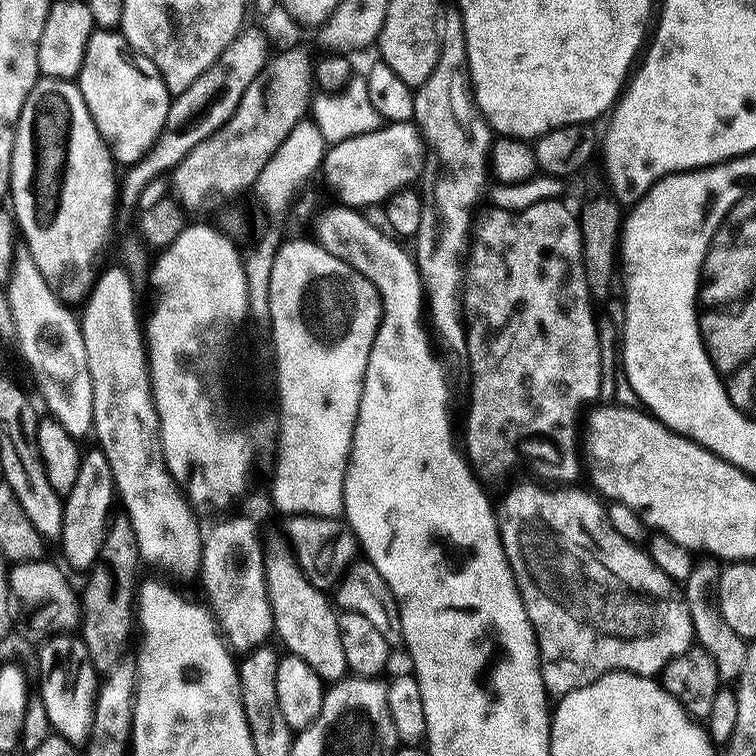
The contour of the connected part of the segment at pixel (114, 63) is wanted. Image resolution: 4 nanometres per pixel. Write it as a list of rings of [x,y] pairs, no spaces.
[[[116,30],[93,31],[86,46],[84,64],[78,77],[80,93],[108,145],[117,165],[137,164],[154,146],[163,130],[170,103],[168,87],[160,72],[142,53],[136,52]]]

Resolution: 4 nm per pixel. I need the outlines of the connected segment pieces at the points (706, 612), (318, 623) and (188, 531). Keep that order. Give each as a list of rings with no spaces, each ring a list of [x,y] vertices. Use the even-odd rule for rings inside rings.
[[[704,556],[697,559],[691,568],[690,577],[684,581],[682,594],[691,614],[693,635],[699,644],[715,660],[721,679],[732,682],[739,676],[748,653],[747,643],[734,633],[722,617],[720,608],[720,584],[723,565],[715,557]]]
[[[283,535],[272,536],[263,541],[264,554],[264,576],[265,588],[268,591],[270,610],[272,611],[275,635],[280,635],[280,640],[285,644],[287,651],[291,655],[302,658],[302,662],[306,662],[306,666],[310,666],[310,670],[314,670],[314,674],[318,674],[321,680],[325,682],[335,682],[345,679],[348,672],[348,663],[346,662],[346,653],[342,650],[342,638],[338,638],[338,615],[337,609],[334,607],[333,601],[328,600],[321,589],[316,588],[306,578],[306,574],[300,568],[300,563],[296,561],[296,556],[292,552],[292,546],[288,543]]]
[[[123,267],[108,268],[97,275],[92,291],[86,298],[83,305],[84,316],[80,320],[80,328],[84,332],[84,341],[86,342],[86,358],[88,359],[88,369],[90,370],[90,378],[92,379],[92,397],[94,398],[94,406],[92,407],[92,426],[94,429],[94,437],[98,443],[99,451],[106,454],[106,458],[110,462],[110,470],[112,471],[112,481],[116,484],[116,490],[120,499],[124,502],[123,511],[130,518],[130,522],[134,526],[134,534],[138,538],[138,550],[140,551],[141,561],[145,565],[149,564],[152,568],[161,568],[164,572],[169,572],[172,576],[177,576],[180,580],[197,579],[200,570],[201,561],[201,545],[202,545],[202,529],[196,521],[196,516],[192,513],[190,505],[184,501],[184,496],[180,493],[181,485],[172,479],[168,468],[164,465],[164,452],[160,449],[160,419],[156,417],[156,403],[152,400],[152,386],[150,383],[149,358],[146,355],[146,340],[142,335],[142,320],[136,317],[136,294],[132,290],[134,282],[132,278],[124,271]]]

